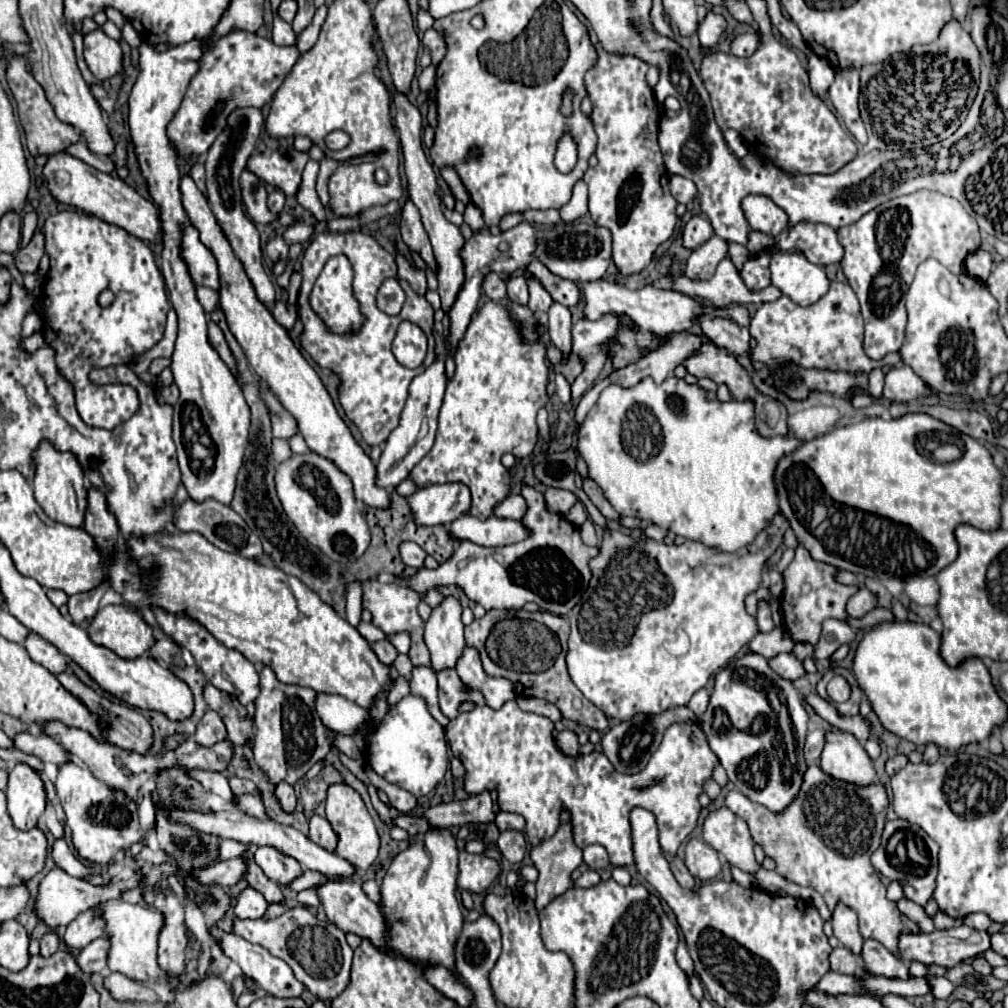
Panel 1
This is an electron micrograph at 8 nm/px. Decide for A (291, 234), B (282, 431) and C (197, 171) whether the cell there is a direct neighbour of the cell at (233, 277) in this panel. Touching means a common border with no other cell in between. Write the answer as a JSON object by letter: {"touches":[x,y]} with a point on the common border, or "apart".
{"A":"apart","B":{"touches":[286,410]},"C":{"touches":[197,186]}}

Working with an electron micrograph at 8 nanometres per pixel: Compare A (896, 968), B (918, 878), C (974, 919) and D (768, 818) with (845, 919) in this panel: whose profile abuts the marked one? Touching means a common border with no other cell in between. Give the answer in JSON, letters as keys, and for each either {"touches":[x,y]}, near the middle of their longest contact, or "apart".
{"A":{"touches":[861,947]},"B":"apart","C":"apart","D":{"touches":[853,911]}}

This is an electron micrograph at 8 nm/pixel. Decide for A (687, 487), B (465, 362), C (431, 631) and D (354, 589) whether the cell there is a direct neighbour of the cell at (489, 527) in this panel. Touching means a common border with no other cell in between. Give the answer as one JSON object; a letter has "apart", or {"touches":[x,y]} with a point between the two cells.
{"A":"apart","B":{"touches":[479,518]},"C":"apart","D":"apart"}

